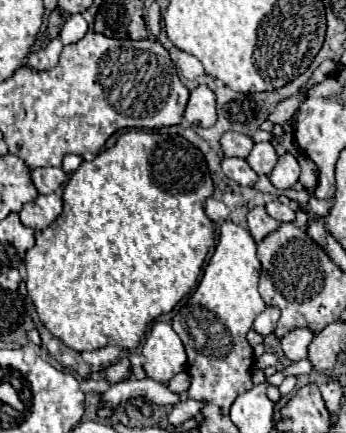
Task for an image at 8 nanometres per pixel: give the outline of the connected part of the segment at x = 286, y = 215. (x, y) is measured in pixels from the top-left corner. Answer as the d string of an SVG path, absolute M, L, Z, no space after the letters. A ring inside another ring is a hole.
M278 199L270 201L270 203L266 205L266 211L268 211L270 217L274 217L274 219L278 219L278 221L294 221L294 217L296 217L294 211L292 211L288 205L280 203Z

